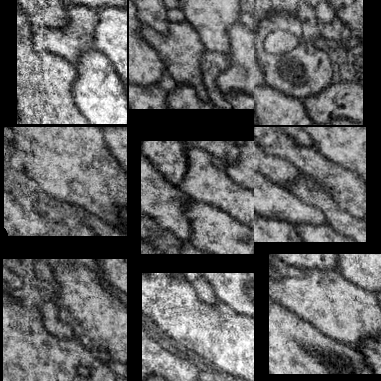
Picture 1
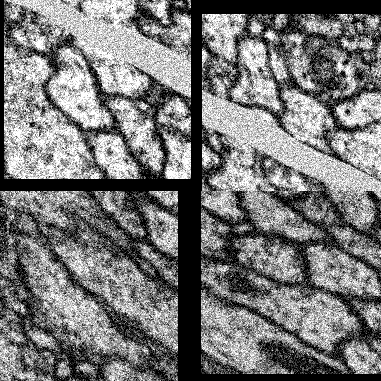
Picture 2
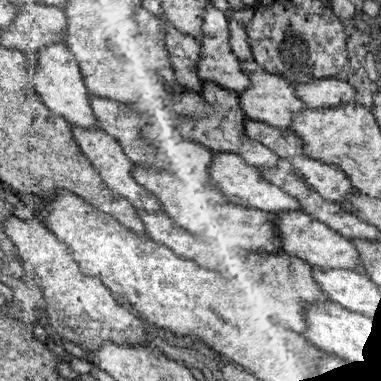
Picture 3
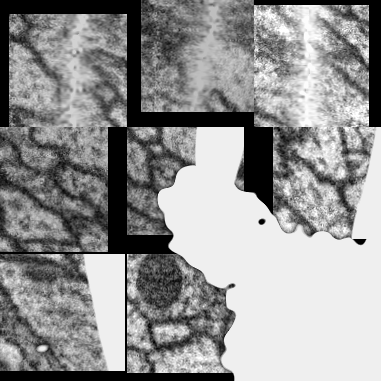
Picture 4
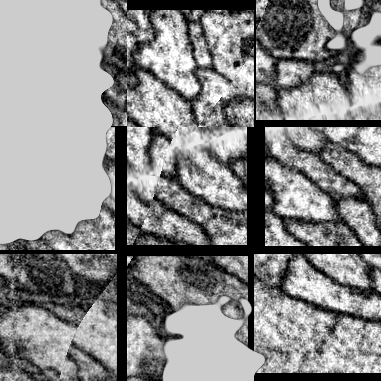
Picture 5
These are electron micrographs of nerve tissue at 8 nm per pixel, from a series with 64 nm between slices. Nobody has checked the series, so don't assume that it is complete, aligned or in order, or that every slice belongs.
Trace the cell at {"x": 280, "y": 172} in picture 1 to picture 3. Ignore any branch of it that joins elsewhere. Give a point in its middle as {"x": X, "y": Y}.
{"x": 214, "y": 117}

